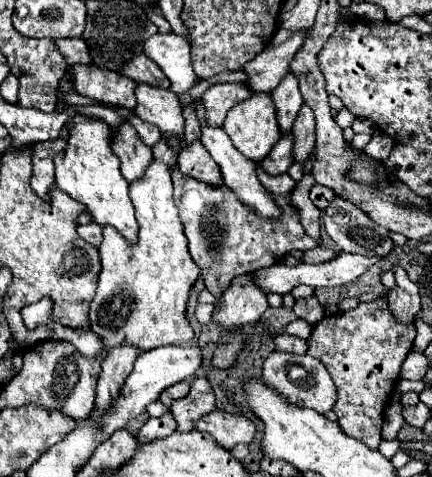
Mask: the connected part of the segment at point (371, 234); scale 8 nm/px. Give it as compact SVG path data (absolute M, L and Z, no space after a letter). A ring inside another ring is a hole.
M334 198L330 206L324 210L324 228L328 236L340 246L342 252L352 252L352 254L364 254L364 256L388 256L390 250L394 248L388 230L382 228L380 224L372 222L364 210L360 210L354 202L348 202L346 198Z

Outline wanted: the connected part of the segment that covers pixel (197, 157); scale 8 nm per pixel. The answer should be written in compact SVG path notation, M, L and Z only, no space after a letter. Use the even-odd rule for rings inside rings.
M196 140L188 146L184 146L178 154L178 164L180 164L180 172L194 176L198 180L204 180L208 184L220 184L220 166L216 166L216 162L212 162L212 156L208 154L208 150L204 150L202 142Z

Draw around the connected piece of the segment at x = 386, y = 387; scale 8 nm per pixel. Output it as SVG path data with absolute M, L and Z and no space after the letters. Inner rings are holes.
M380 296L378 300L358 304L358 308L350 312L336 312L322 318L306 340L306 354L318 358L326 366L338 388L338 400L332 410L338 416L340 428L350 438L362 440L372 450L376 450L380 444L384 410L394 394L402 362L412 350L414 338L416 326L400 324L388 308L388 298Z

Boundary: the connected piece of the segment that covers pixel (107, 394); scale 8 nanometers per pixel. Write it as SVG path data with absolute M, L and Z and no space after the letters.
M116 346L108 358L102 360L102 374L98 378L98 396L96 410L108 410L112 398L118 396L124 380L132 372L132 366L138 358L140 350L136 346Z

